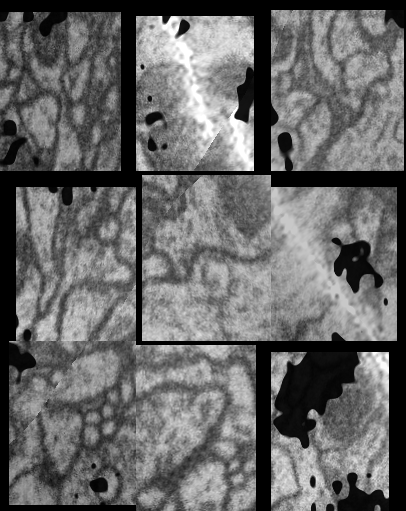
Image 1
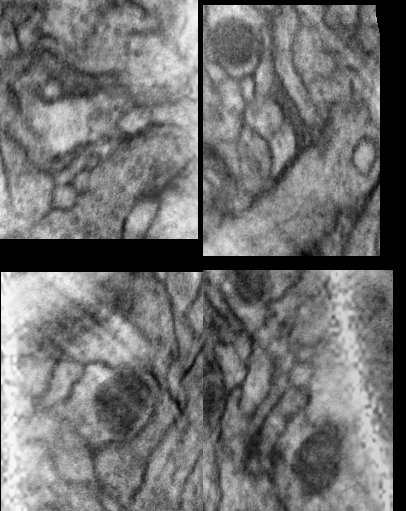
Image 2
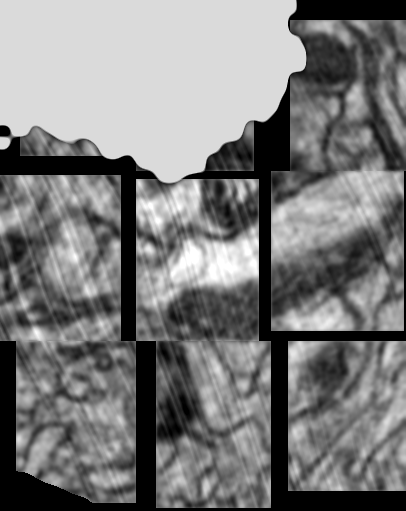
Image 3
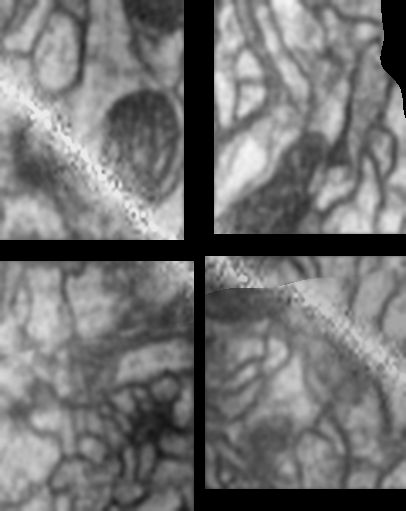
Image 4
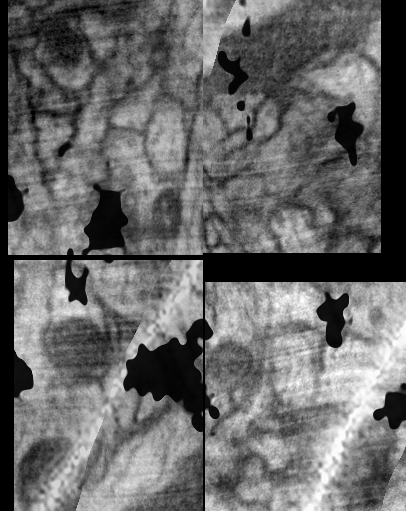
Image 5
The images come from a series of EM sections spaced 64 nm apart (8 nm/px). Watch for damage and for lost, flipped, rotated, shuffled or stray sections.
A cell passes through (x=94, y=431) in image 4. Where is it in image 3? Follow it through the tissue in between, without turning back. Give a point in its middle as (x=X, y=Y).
(x=82, y=364)

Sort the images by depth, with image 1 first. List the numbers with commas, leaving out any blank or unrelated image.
1, 2, 3, 5, 4

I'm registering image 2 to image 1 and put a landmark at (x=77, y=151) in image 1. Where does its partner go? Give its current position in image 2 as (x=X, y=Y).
(x=263, y=385)

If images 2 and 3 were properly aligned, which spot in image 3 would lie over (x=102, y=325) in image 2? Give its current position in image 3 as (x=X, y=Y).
(x=304, y=296)

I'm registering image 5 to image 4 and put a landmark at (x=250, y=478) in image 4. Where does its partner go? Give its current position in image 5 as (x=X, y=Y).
(x=230, y=246)

